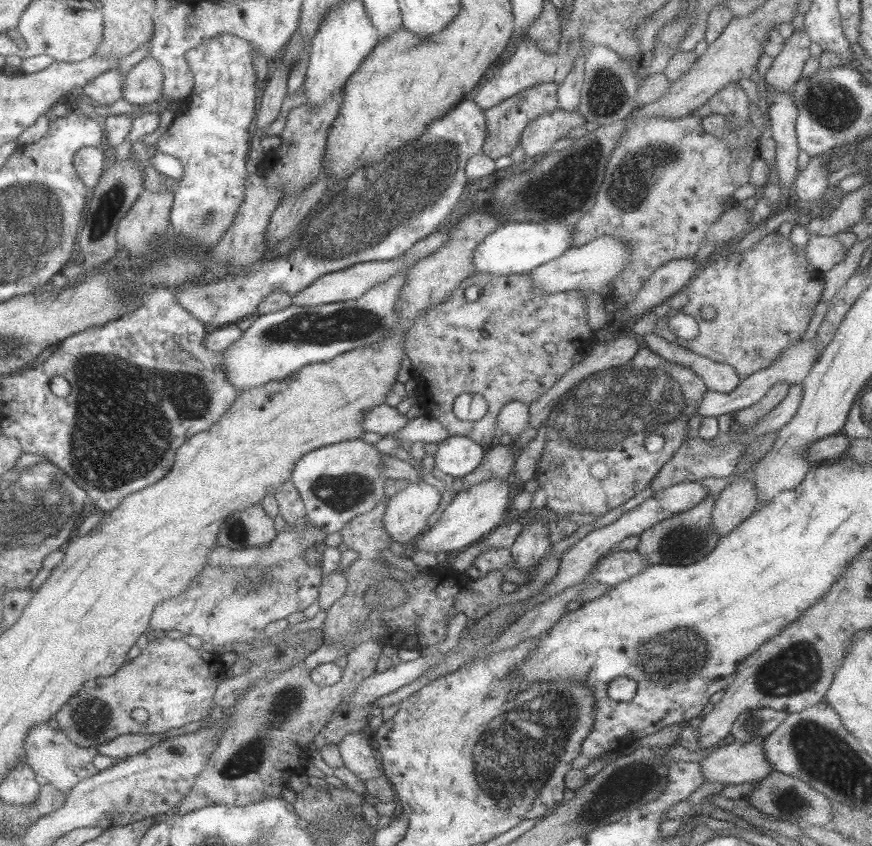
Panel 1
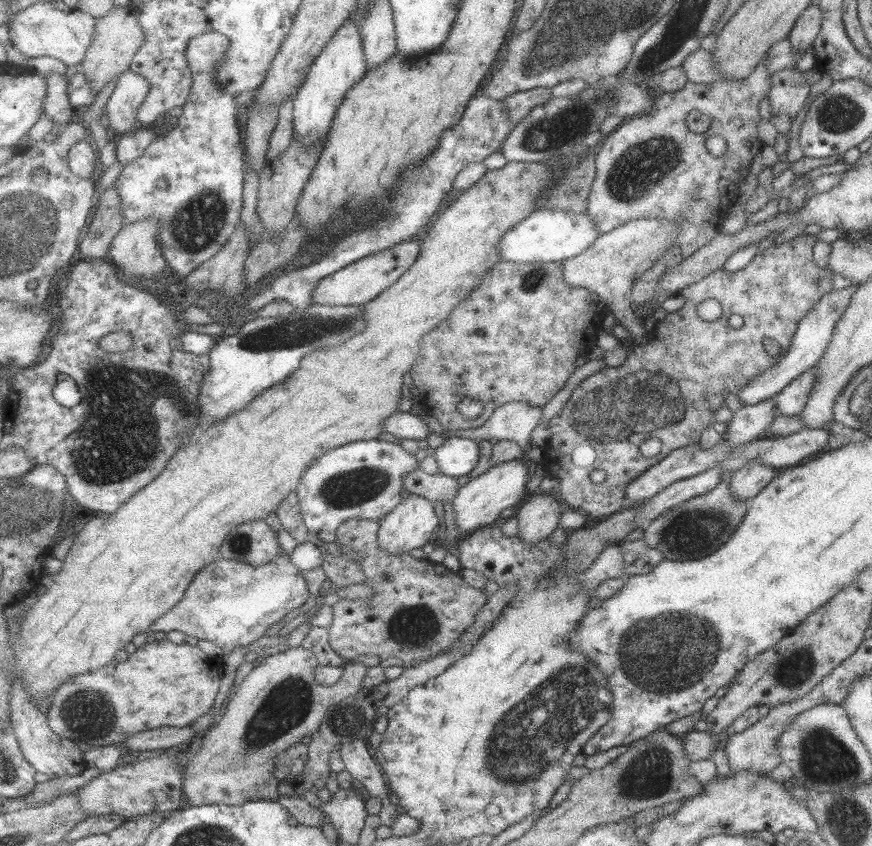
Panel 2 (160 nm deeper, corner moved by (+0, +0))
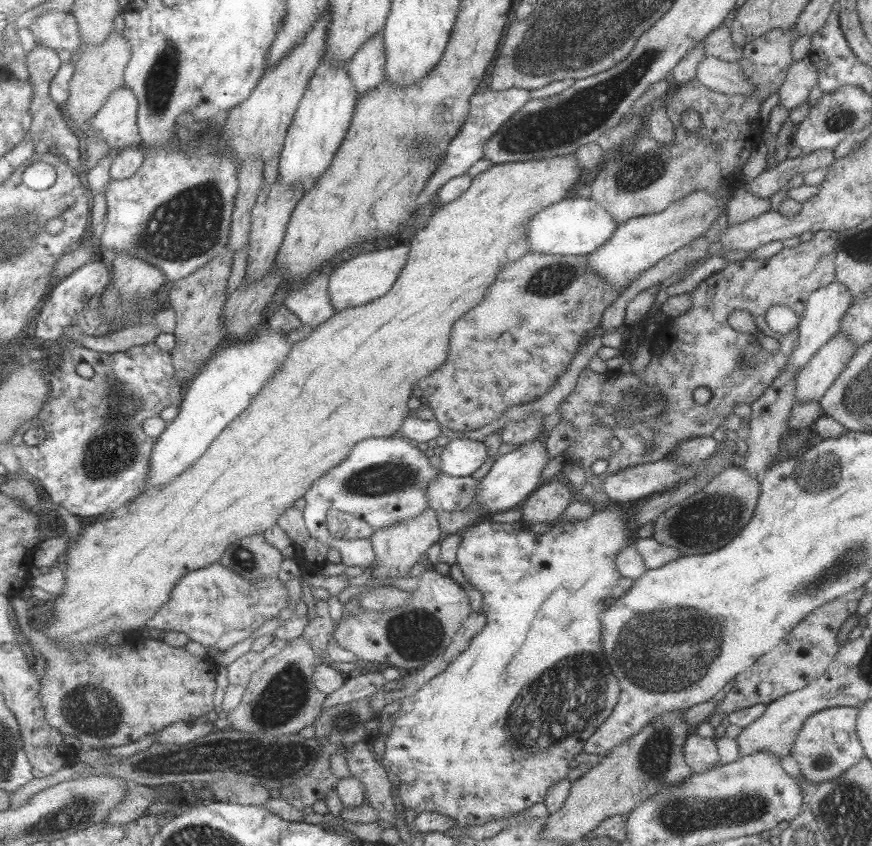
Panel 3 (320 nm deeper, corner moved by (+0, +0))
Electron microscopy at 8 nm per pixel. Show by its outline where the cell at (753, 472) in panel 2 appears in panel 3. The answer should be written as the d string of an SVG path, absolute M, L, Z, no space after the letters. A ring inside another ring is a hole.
M785 367L777 375L769 386L769 390L761 393L751 405L751 415L749 418L749 436L747 436L747 452L740 462L741 468L751 476L759 479L759 476L765 472L771 465L780 461L779 447L780 442L785 437L787 426L787 417L791 412L791 407L795 402L795 377L796 372L793 367Z

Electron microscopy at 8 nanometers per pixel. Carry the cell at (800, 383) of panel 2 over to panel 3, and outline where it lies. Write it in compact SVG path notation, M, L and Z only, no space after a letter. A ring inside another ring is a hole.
M834 334L796 372L795 402L818 402L845 368L856 346L843 334Z

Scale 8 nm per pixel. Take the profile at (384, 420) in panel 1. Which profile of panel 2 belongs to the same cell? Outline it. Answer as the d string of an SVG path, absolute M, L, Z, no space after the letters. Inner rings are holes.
M397 412L385 421L385 432L398 439L411 439L414 441L426 440L432 434L429 424L411 412Z

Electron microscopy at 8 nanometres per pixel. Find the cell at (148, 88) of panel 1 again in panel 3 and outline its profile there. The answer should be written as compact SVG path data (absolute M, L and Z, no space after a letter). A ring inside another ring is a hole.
M124 84L110 96L101 111L90 122L90 134L104 138L110 146L107 155L143 145L138 125L139 99Z

